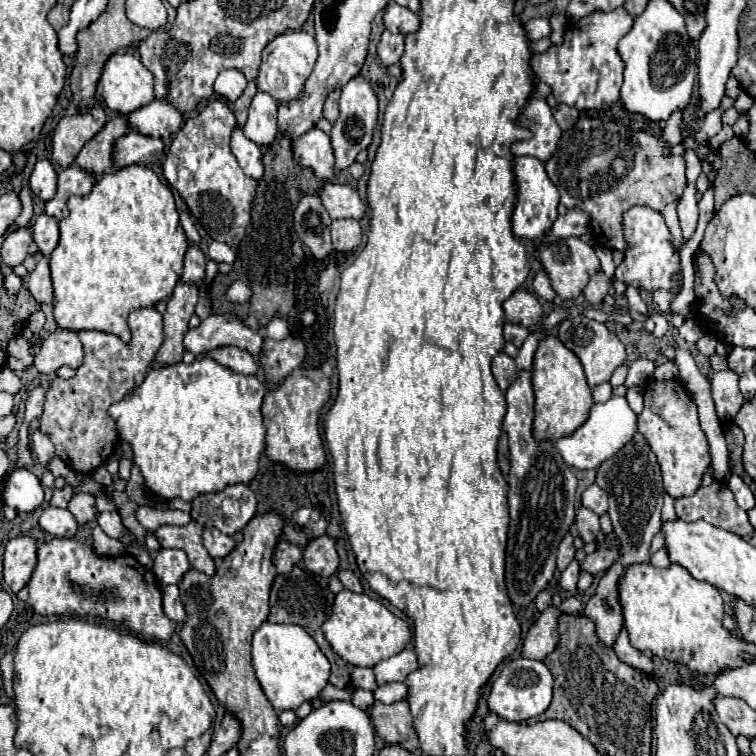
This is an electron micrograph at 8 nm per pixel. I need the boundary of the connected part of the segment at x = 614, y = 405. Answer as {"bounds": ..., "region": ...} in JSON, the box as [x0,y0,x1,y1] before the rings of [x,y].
{"bounds":[554,396,636,470],"region":[[[612,396],[608,402],[594,404],[590,408],[588,420],[570,436],[562,436],[554,440],[554,446],[558,448],[558,452],[562,454],[568,466],[574,466],[578,470],[590,470],[590,468],[598,468],[604,460],[614,456],[624,444],[628,444],[634,432],[636,432],[636,414],[628,406],[626,398]]]}

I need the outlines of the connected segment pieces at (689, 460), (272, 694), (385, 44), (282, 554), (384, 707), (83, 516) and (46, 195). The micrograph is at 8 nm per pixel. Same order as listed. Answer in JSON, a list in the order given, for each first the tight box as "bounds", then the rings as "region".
[{"bounds":[638,380,710,498],"region":[[[676,380],[648,382],[644,392],[644,410],[638,414],[638,432],[644,434],[652,452],[658,458],[664,478],[664,490],[672,498],[692,496],[702,482],[704,472],[710,466],[708,440],[698,422],[698,410],[686,390]]]},{"bounds":[252,622,330,712],"region":[[[264,622],[254,632],[252,662],[256,678],[276,712],[296,710],[302,702],[310,702],[320,696],[328,684],[330,662],[314,642],[314,638],[298,624],[270,624]]]},{"bounds":[378,30,404,66],"region":[[[388,30],[382,32],[382,38],[378,42],[378,60],[382,66],[400,64],[400,58],[404,54],[404,34],[392,34]]]},{"bounds":[274,540,304,574],"region":[[[286,540],[278,542],[276,552],[274,552],[274,566],[278,574],[288,574],[292,566],[302,558],[302,552],[304,548],[298,548],[298,544],[290,544]]]},{"bounds":[370,700,420,752],"region":[[[400,700],[394,704],[376,702],[370,710],[370,720],[372,720],[378,736],[386,744],[400,744],[410,752],[420,748],[418,734],[412,726],[414,720],[412,720],[406,700]]]},{"bounds":[68,492,96,524],"region":[[[76,492],[68,504],[68,510],[74,514],[74,518],[80,522],[80,524],[86,524],[86,522],[92,522],[94,516],[96,516],[96,506],[94,506],[94,496],[88,494],[88,492]]]},{"bounds":[30,160,56,200],"region":[[[50,160],[36,162],[32,174],[30,174],[30,190],[40,200],[50,200],[56,194],[56,170],[50,164]]]}]

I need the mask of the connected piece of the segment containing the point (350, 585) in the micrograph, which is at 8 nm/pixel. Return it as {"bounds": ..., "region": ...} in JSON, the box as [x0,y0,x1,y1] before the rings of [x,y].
{"bounds":[338,570,362,592],"region":[[[342,570],[342,572],[338,572],[338,578],[340,578],[340,582],[344,584],[344,588],[348,588],[348,590],[352,590],[352,592],[362,592],[362,584],[360,584],[358,576],[356,576],[352,570]]]}

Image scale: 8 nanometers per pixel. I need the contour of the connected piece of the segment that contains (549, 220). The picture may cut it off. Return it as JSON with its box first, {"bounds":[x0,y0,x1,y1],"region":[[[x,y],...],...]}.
{"bounds":[512,156,558,240],"region":[[[520,156],[516,158],[514,164],[514,174],[516,174],[516,186],[518,186],[518,198],[516,198],[516,208],[512,214],[512,232],[516,238],[530,238],[538,240],[544,236],[550,226],[554,224],[558,216],[558,188],[554,182],[548,178],[544,170],[544,162],[532,156]]]}

